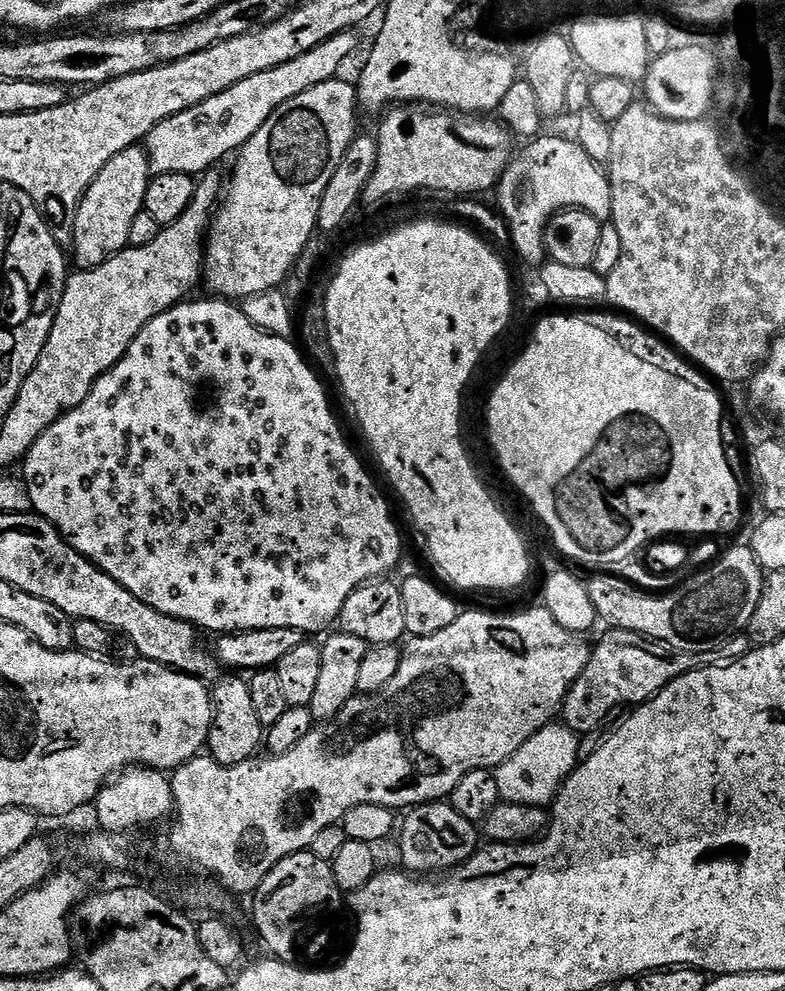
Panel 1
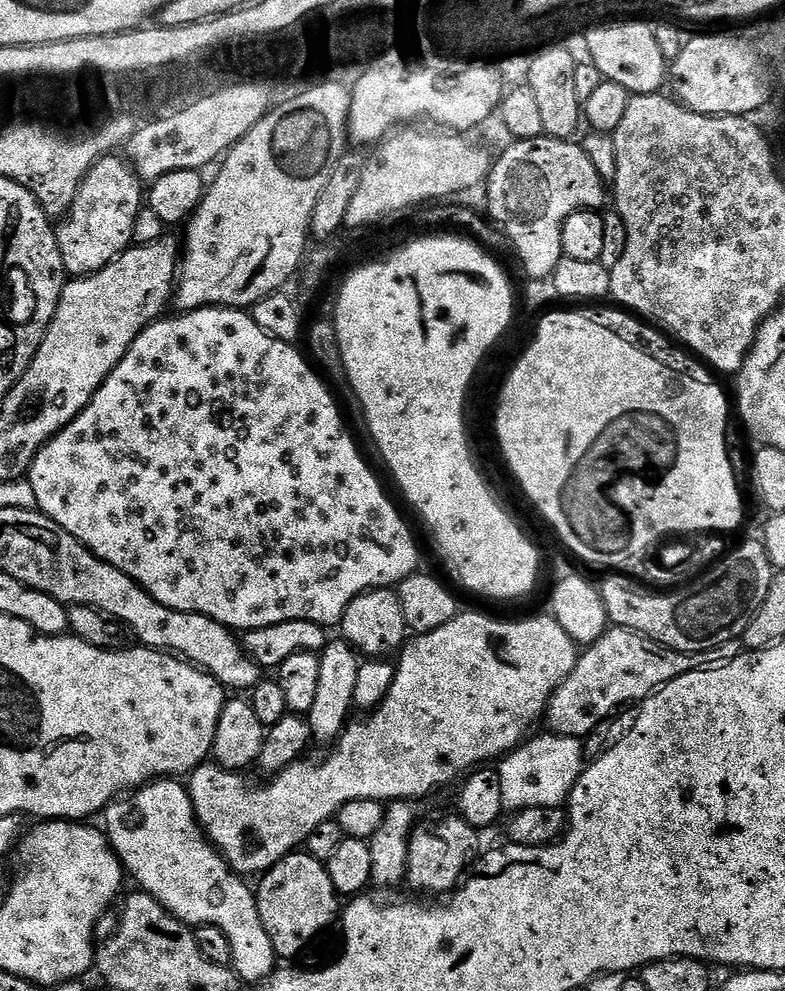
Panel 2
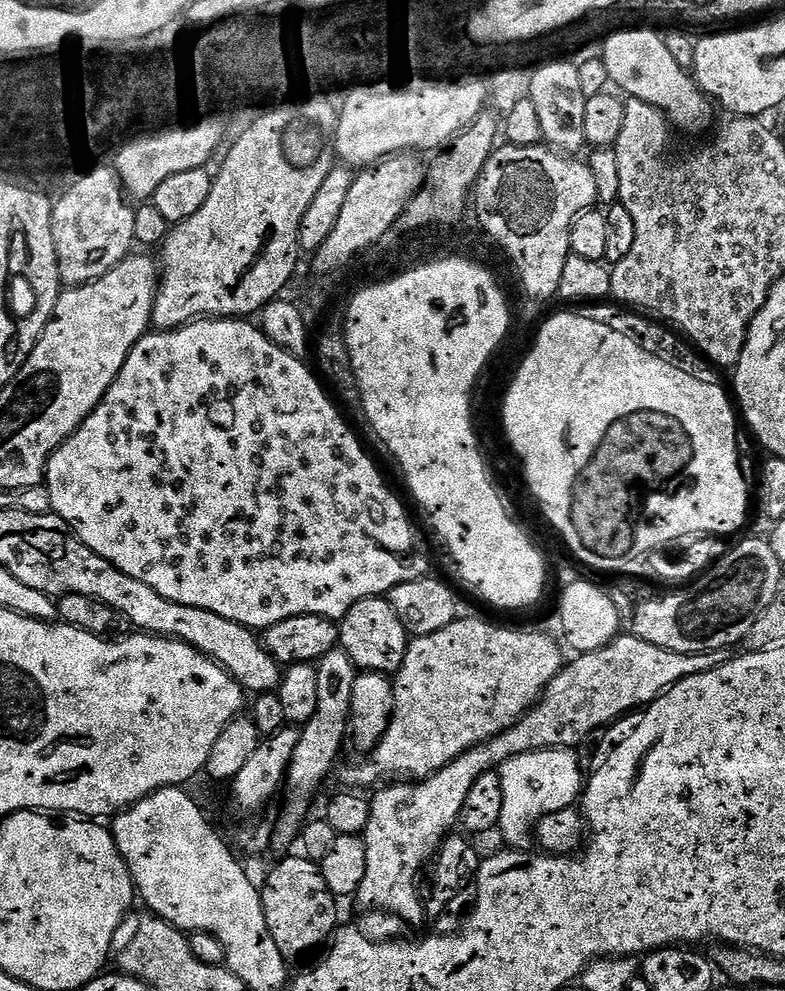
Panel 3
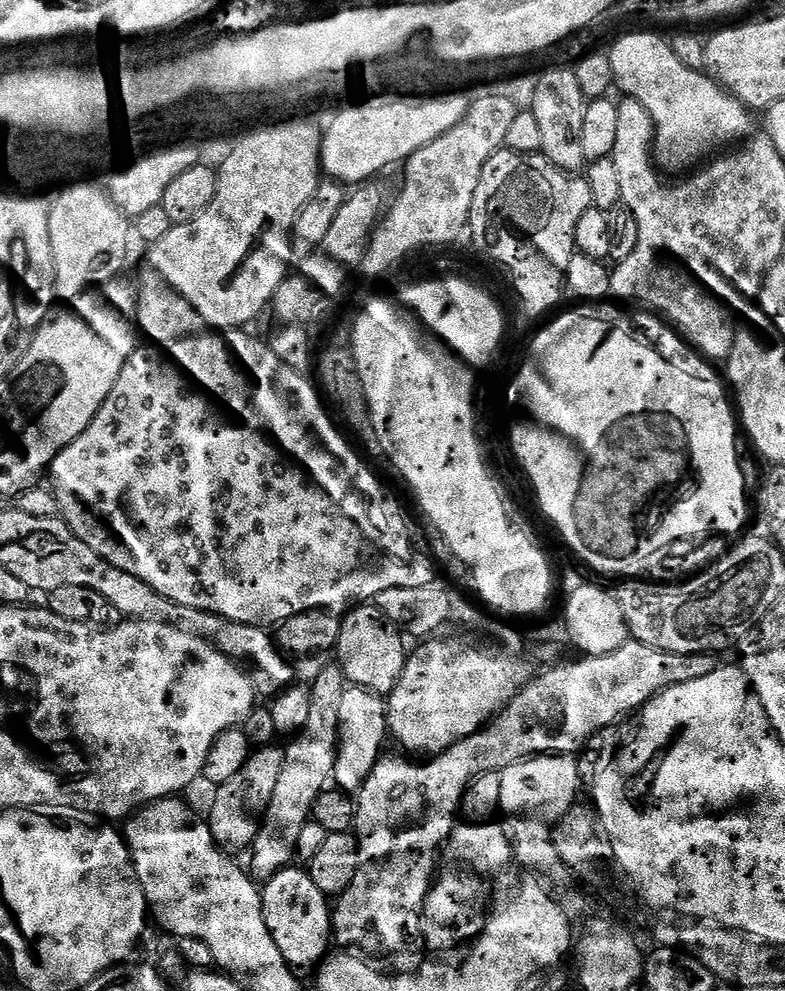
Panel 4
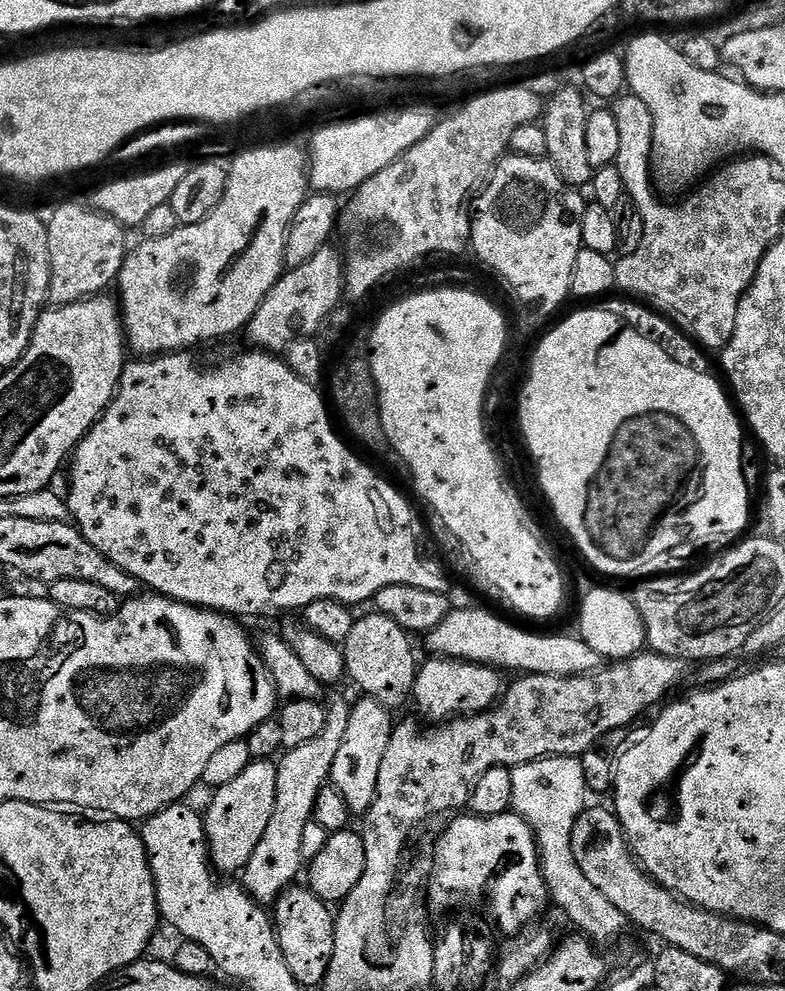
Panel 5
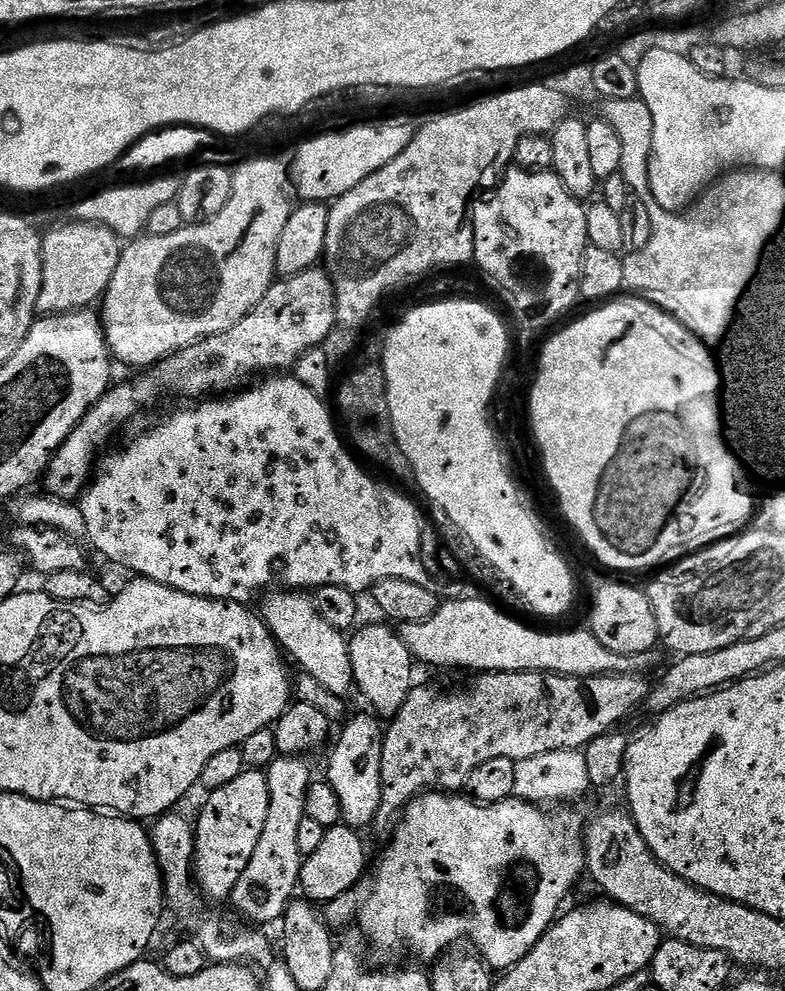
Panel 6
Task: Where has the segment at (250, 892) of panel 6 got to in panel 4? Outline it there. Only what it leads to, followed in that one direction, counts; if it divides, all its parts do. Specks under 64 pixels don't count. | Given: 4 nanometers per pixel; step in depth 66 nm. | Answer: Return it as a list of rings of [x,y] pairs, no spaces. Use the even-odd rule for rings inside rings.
[[[331,662],[316,676],[316,681],[310,684],[312,690],[312,710],[310,722],[304,729],[302,735],[292,745],[287,745],[284,753],[284,765],[282,774],[274,785],[274,798],[270,798],[268,813],[264,815],[264,823],[260,825],[260,833],[250,849],[252,864],[256,868],[265,868],[265,873],[278,872],[282,868],[289,867],[297,859],[296,843],[298,833],[302,826],[310,819],[314,802],[329,787],[330,781],[336,774],[336,751],[340,748],[340,718],[339,711],[342,707],[342,694],[349,688],[349,683],[344,678],[344,670],[339,663]]]

